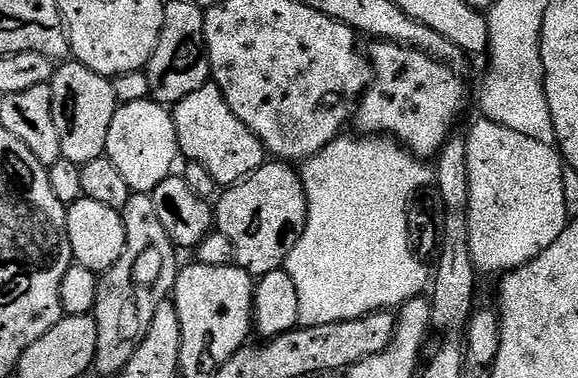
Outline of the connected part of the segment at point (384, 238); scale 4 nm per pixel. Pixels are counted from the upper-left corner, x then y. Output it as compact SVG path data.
M341 134L337 136L334 142L330 142L322 150L318 150L318 154L314 154L310 159L303 161L298 168L300 181L304 187L306 202L308 203L308 221L294 246L294 250L290 250L286 261L286 269L290 278L294 280L295 289L298 290L298 318L299 323L305 328L322 326L326 322L342 322L343 320L362 318L371 312L399 309L400 305L423 297L430 284L429 265L412 251L408 241L408 206L417 193L427 189L433 183L433 169L429 165L427 168L424 165L427 163L421 157L413 156L403 144L387 136L356 134L352 137L348 135Z

